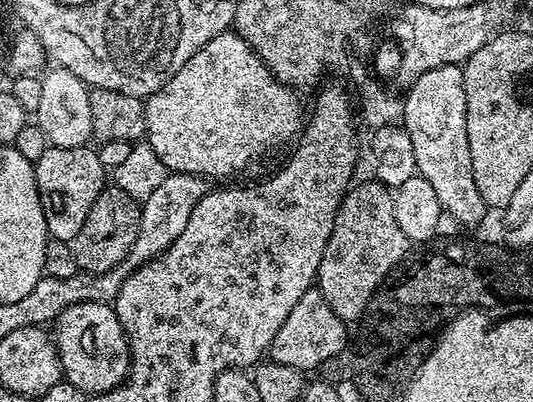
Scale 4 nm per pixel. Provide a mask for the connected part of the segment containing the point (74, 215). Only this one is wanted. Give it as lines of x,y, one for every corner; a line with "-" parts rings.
48,145
31,169
35,172
37,205
43,212
46,235
71,244
107,182
107,169
100,163
97,150
92,145
79,148

